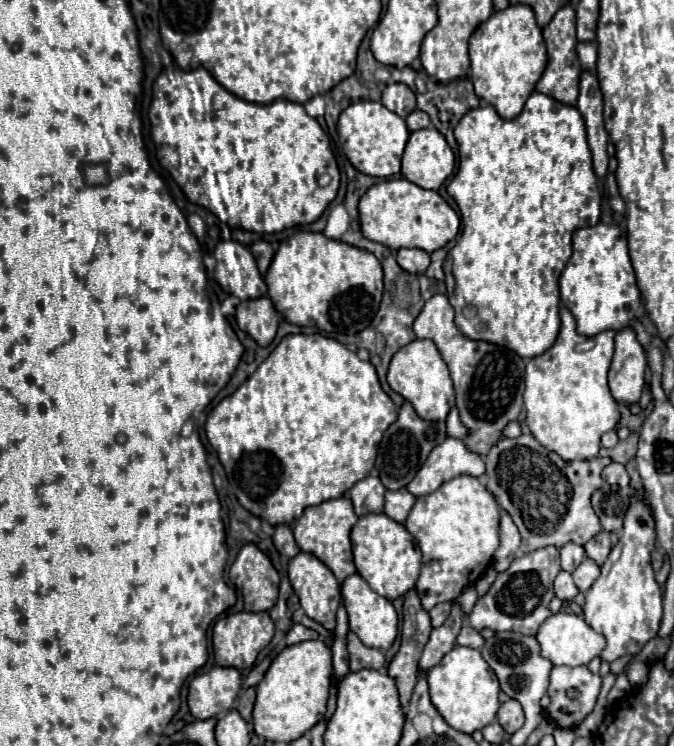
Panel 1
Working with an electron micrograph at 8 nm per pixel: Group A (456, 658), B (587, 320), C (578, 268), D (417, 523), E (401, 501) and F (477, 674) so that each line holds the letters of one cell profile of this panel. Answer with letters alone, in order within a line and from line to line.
A F
B C
D
E

